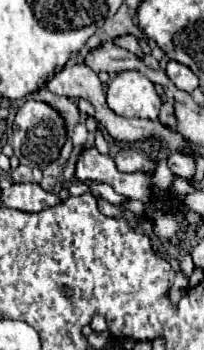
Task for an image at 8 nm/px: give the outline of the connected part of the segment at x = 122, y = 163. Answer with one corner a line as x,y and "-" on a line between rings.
120,150
114,158
116,162
116,168
120,172
126,172
126,174
132,174
136,170
144,172
144,174
154,174
156,170
156,160
150,160
148,156
140,154
140,152
134,152
134,150

